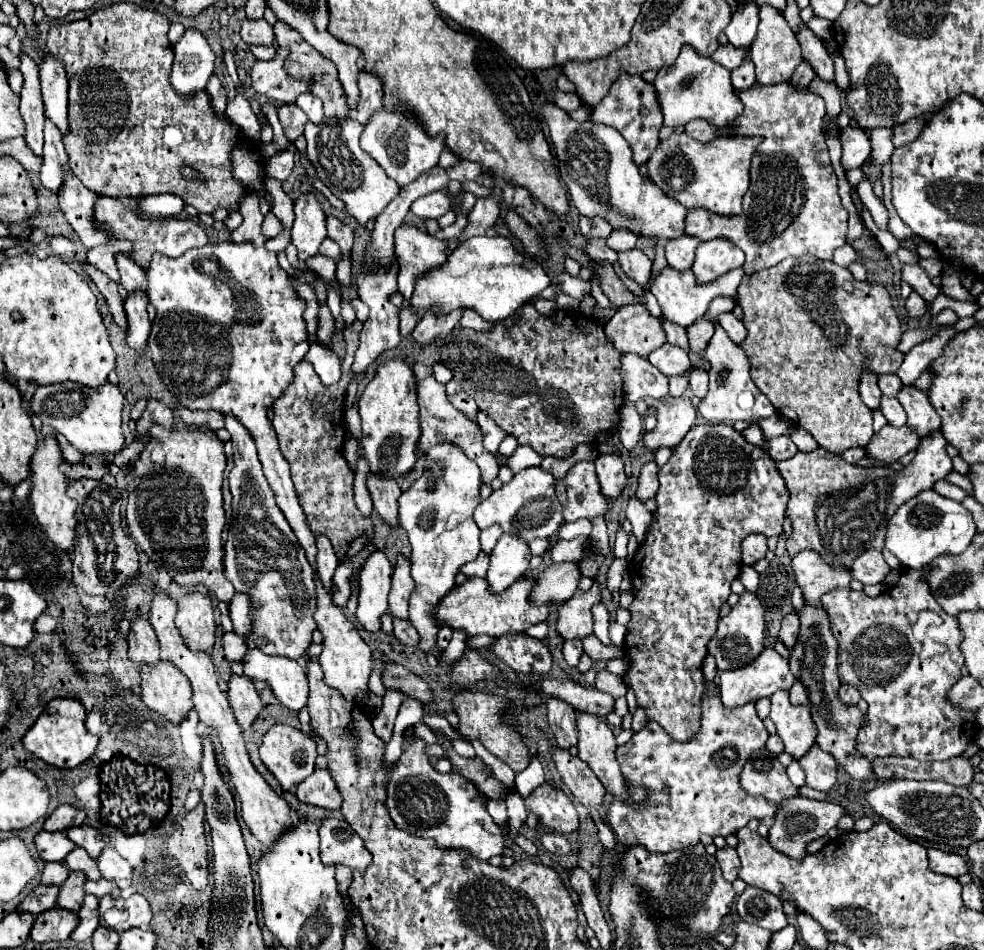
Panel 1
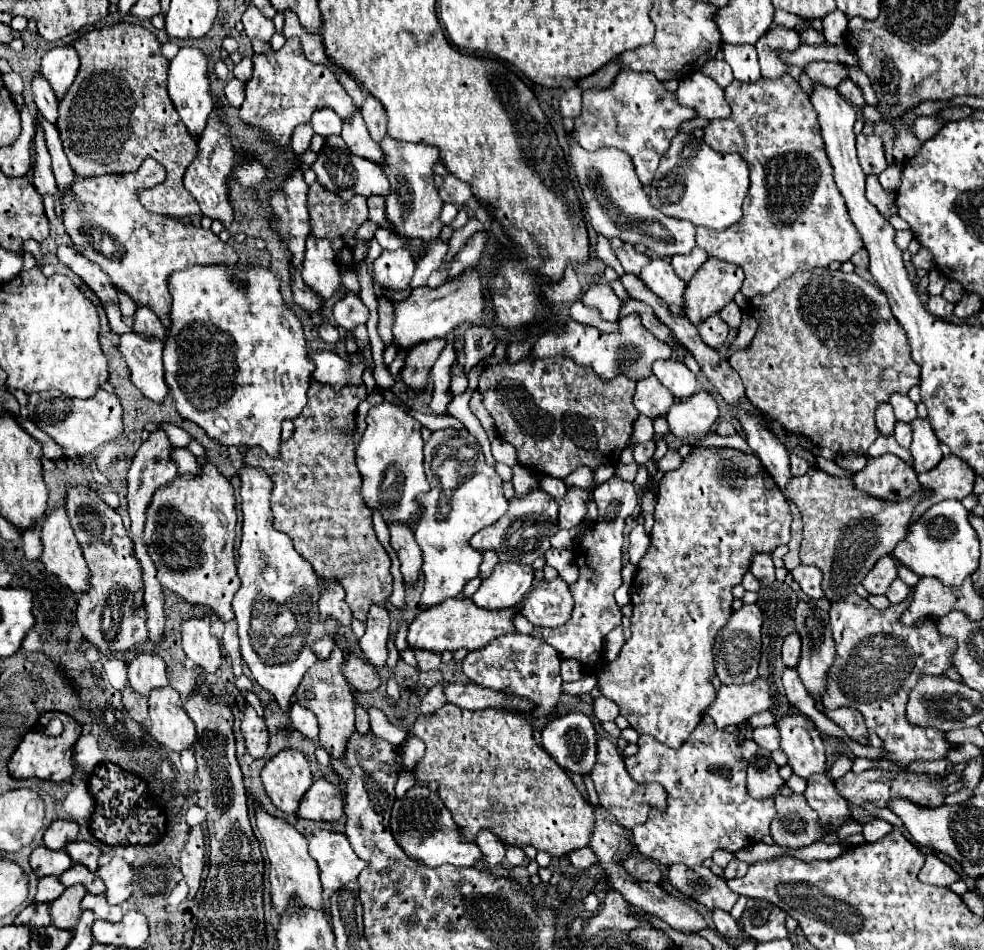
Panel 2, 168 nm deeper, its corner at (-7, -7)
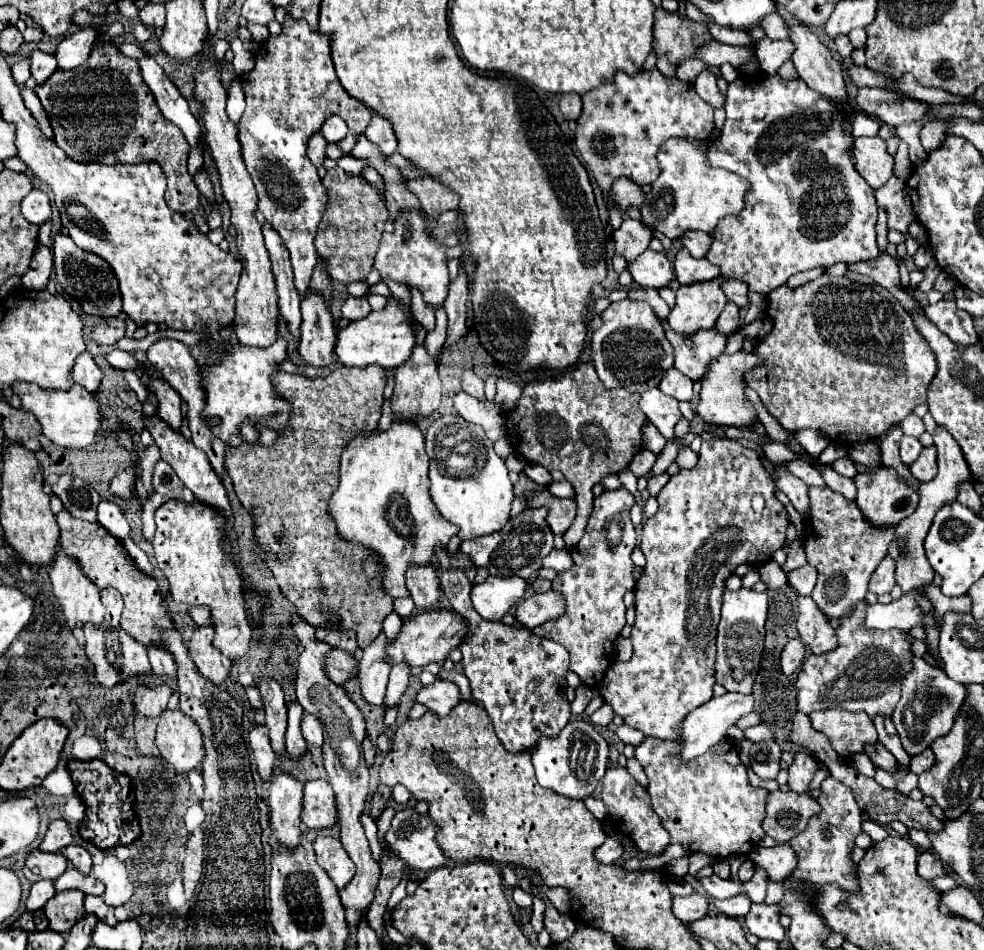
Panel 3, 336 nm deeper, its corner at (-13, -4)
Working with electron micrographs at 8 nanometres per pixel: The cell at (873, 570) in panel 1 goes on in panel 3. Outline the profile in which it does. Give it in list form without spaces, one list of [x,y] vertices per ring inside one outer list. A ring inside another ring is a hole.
[[[887,555],[873,571],[869,581],[869,591],[875,595],[883,595],[883,593],[889,593],[893,585],[895,585],[895,559]]]

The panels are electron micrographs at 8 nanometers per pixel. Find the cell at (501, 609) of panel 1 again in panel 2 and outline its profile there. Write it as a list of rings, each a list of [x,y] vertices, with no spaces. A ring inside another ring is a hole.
[[[465,596],[449,598],[441,604],[429,606],[409,624],[407,646],[411,650],[429,650],[435,654],[443,654],[447,650],[455,652],[461,648],[479,650],[481,646],[487,646],[487,642],[495,640],[497,636],[515,632],[515,628],[513,628],[515,614],[517,614],[515,610],[483,610]]]

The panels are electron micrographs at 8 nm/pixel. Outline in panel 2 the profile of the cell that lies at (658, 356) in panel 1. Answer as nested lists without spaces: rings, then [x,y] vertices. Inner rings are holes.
[[[657,360],[653,364],[653,374],[679,400],[685,400],[691,394],[695,394],[695,388],[697,388],[695,374],[685,364],[681,364],[681,362],[675,362],[675,360]]]

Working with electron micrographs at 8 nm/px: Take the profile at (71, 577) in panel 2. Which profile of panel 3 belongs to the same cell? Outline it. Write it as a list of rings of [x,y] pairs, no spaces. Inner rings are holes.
[[[59,547],[55,553],[49,567],[49,579],[53,583],[55,597],[63,605],[69,627],[75,627],[77,621],[101,623],[105,607],[99,603],[99,587],[89,581],[79,561],[69,557],[63,547]]]

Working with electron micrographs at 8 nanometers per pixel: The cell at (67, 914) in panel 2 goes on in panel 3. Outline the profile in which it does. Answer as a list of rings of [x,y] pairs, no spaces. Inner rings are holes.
[[[63,891],[57,893],[49,903],[45,903],[43,911],[49,919],[49,929],[59,933],[69,933],[71,927],[85,915],[83,909],[83,897],[81,891]]]

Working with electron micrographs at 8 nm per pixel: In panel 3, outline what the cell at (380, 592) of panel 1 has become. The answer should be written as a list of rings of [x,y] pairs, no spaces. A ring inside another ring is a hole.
[[[381,631],[377,639],[363,649],[363,657],[359,661],[359,673],[357,679],[361,683],[363,699],[371,705],[383,705],[387,677],[391,671],[391,663],[385,661],[387,657],[387,637]]]

